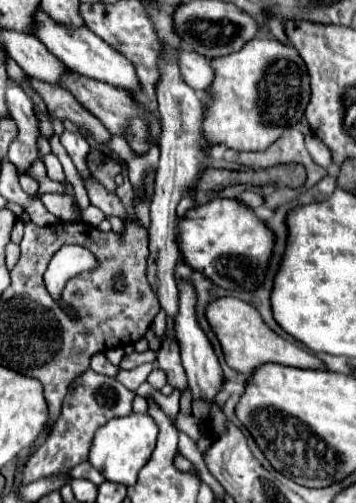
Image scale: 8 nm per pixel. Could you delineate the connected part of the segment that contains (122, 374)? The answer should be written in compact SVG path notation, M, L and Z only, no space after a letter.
M148 362L148 364L142 364L142 366L134 368L134 370L120 370L116 378L118 378L118 382L122 382L128 390L136 390L142 382L146 382L146 376L152 372L152 368L154 368L154 364Z

